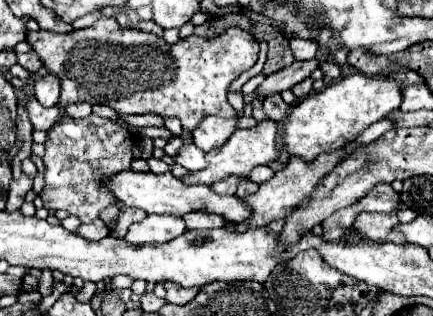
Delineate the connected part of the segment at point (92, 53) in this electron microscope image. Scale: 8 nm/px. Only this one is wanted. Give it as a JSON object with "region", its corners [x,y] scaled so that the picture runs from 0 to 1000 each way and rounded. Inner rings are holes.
{"region":[[[231,57],[217,82],[157,108],[60,101],[60,133],[92,177],[97,203],[139,247],[139,342],[162,323],[203,323],[245,329],[277,367],[356,354],[374,373],[411,373],[434,418],[480,361],[513,373],[550,367],[522,316],[527,278],[596,190],[591,120],[550,82],[522,89],[494,120],[443,108],[393,146],[374,114],[282,89],[268,57]],[[309,165],[337,165],[333,209],[323,171]]]}

